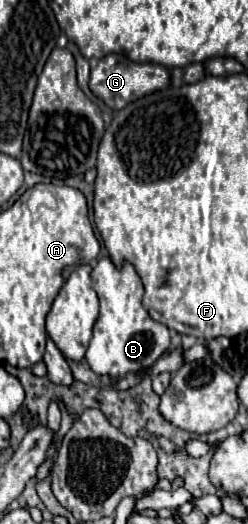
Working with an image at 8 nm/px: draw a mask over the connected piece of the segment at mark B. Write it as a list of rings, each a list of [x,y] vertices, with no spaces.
[[[100,258],[92,270],[92,288],[100,300],[100,314],[92,330],[86,360],[96,374],[124,378],[130,372],[150,368],[162,354],[168,352],[168,328],[152,320],[146,308],[142,306],[144,288],[130,264],[116,268],[110,258]]]

